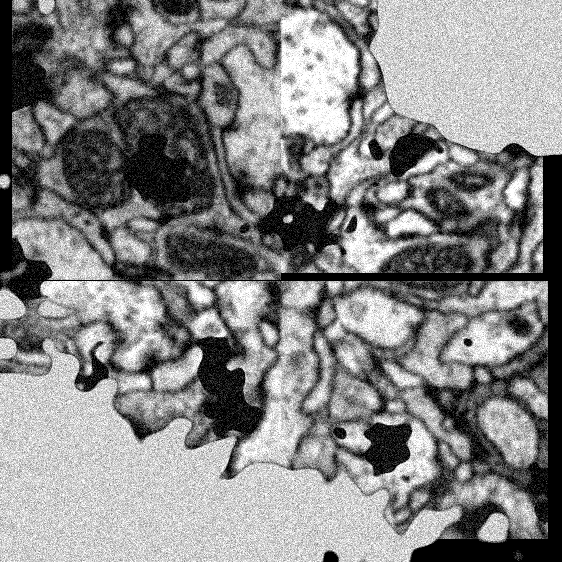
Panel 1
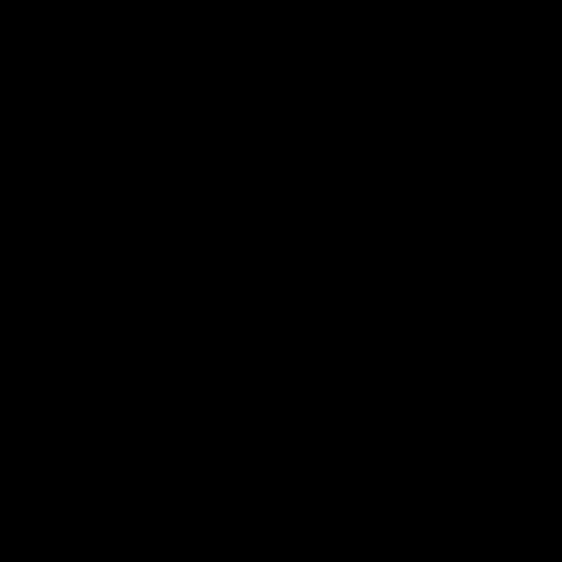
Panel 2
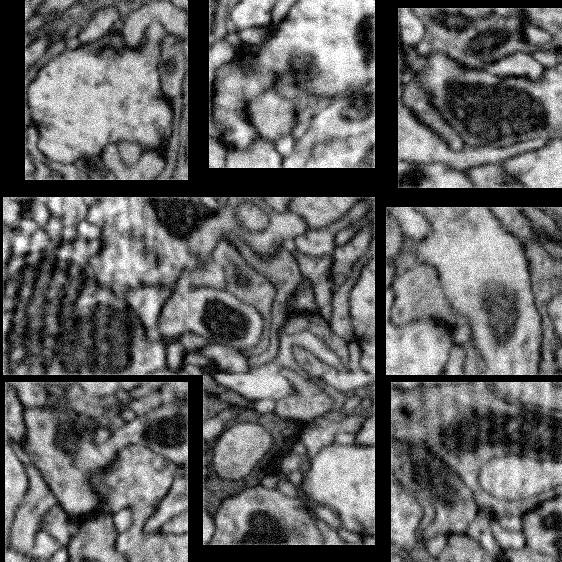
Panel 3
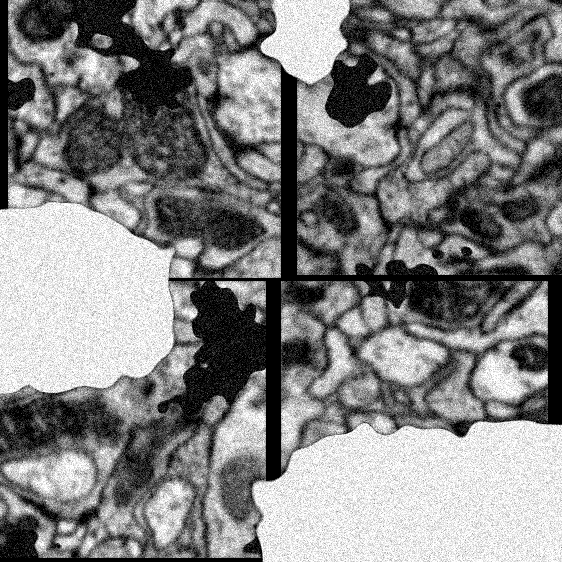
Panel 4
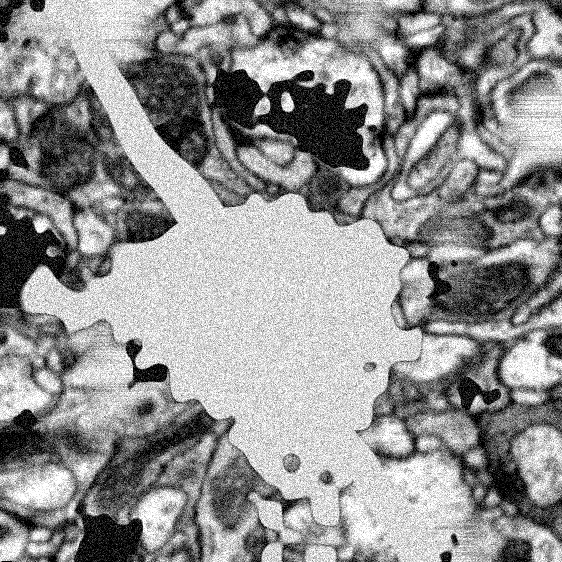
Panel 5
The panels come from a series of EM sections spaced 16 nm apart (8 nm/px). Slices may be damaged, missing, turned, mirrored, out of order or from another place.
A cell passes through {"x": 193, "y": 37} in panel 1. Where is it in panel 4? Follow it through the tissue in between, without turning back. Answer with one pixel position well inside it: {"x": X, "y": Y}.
{"x": 172, "y": 21}

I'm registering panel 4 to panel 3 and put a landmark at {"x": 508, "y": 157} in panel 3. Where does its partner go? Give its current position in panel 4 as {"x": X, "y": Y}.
{"x": 442, "y": 343}

